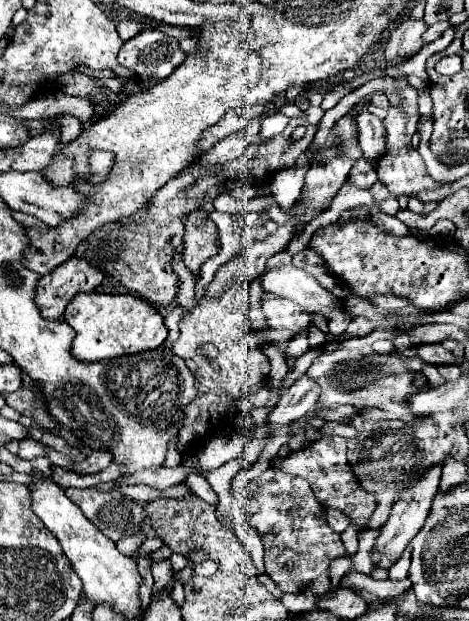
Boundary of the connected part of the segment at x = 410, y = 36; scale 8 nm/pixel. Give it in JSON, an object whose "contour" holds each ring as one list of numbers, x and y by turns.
{"contour":[[404,19,398,23,398,27,390,33,390,39,386,43,384,55,412,55,418,53,422,47,422,33,426,31,424,21,410,21]]}

